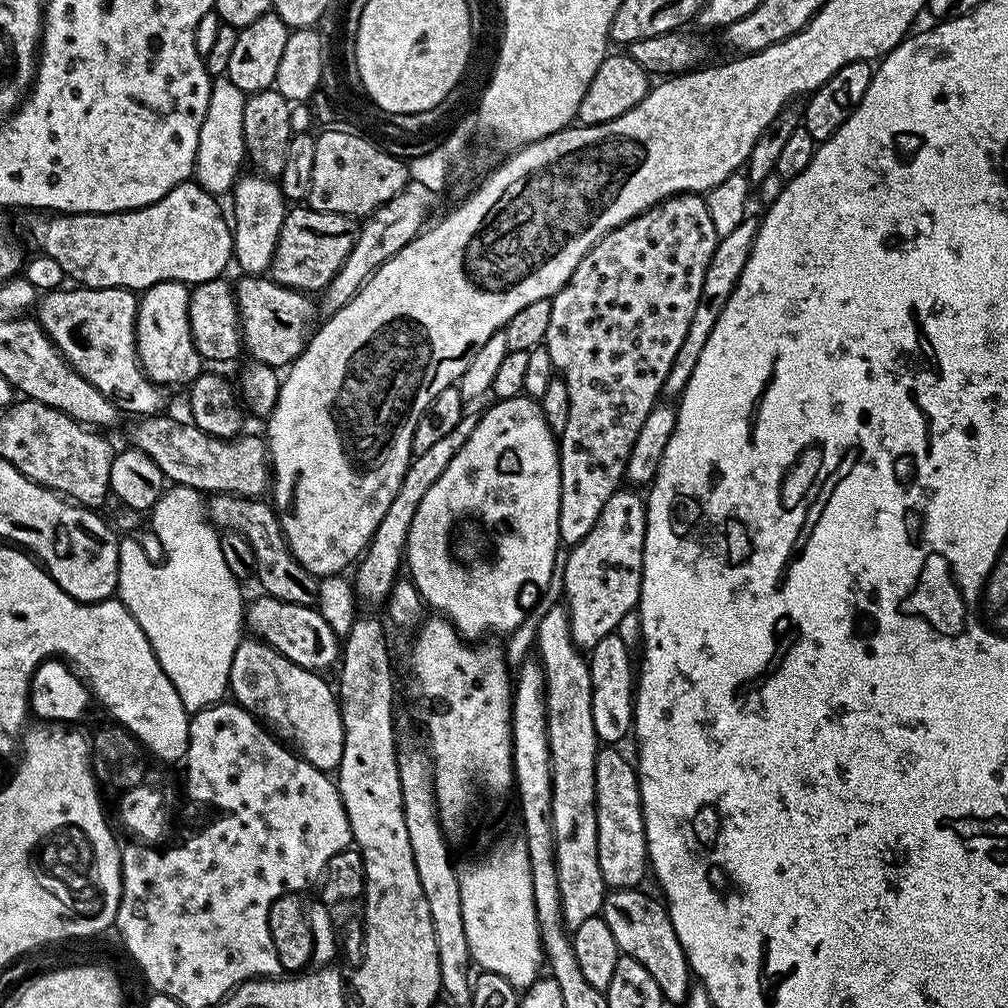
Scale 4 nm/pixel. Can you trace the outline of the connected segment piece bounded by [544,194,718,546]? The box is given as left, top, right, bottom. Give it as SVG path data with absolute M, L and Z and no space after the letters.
M703 195L672 196L606 233L552 297L550 330L546 330L544 344L553 369L566 382L570 394L570 418L566 418L566 430L558 436L561 545L582 542L594 522L598 522L602 506L621 487L634 438L638 438L646 414L661 399L674 354L678 354L678 346L682 346L682 338L690 330L690 318L694 318L694 306L698 306L698 294L702 294L702 278L706 278L706 266L710 266L717 239Z

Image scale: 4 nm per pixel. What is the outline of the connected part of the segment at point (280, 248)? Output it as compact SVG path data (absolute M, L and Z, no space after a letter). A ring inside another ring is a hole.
M307 206L287 209L277 248L270 267L271 279L305 294L316 294L328 287L338 270L354 250L358 220L355 216L323 212ZM317 291L317 292L316 292Z

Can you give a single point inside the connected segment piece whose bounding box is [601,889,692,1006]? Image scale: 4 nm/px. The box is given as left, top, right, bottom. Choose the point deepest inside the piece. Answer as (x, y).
(642, 928)

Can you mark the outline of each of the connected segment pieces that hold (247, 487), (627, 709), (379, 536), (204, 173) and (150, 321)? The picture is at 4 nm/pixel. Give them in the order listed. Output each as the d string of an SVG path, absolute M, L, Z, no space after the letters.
M165 414L133 419L128 440L137 452L145 452L162 470L165 481L182 488L194 488L201 494L227 494L260 498L270 488L268 445L256 436L241 434L231 440L206 434L195 424L171 420Z
M618 635L607 636L590 650L587 657L592 683L592 713L597 741L604 746L616 746L629 739L634 728L634 660L630 645Z
M465 411L464 416L459 420L454 429L446 434L437 445L430 446L429 450L413 459L408 465L406 475L404 475L402 486L399 487L398 494L390 504L389 510L379 523L378 530L372 535L372 540L365 548L363 556L355 567L356 574L352 576L353 591L359 601L370 604L383 605L396 581L399 579L399 570L404 564L404 551L407 547L410 526L413 524L414 514L420 505L426 491L437 481L443 470L453 460L454 454L465 445L470 438L470 434L477 429L478 422L481 421L483 413L481 411Z
M227 75L213 79L210 90L210 102L206 106L206 118L202 122L202 130L198 134L198 150L194 169L195 183L201 184L207 192L226 194L233 191L241 175L240 163L245 163L244 135L242 134L242 110L246 94L230 82Z
M158 282L143 289L136 305L136 356L145 376L161 386L191 385L202 372L202 361L190 330L189 291L189 285L186 284Z

